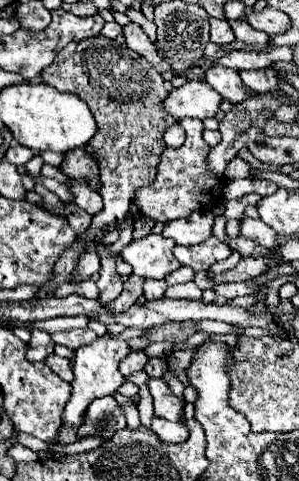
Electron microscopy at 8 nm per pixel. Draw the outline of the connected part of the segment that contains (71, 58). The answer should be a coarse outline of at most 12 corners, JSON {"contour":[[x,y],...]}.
{"contour":[[116,39],[70,43],[40,75],[78,95],[98,133],[104,209],[32,299],[154,183],[178,123],[160,69]]}

